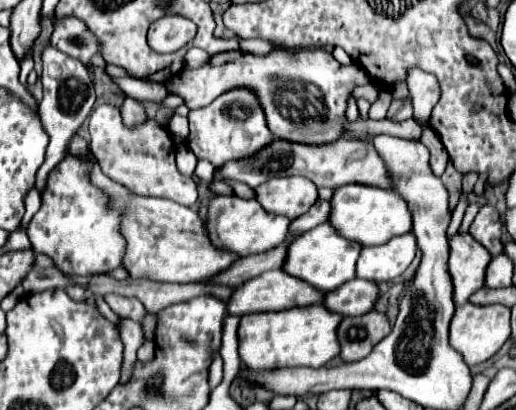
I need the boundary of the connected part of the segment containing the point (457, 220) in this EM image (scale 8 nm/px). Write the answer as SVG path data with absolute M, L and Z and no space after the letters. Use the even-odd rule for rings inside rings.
M461 195L455 211L453 211L453 217L451 217L451 223L449 223L449 229L447 229L447 239L451 239L457 231L459 231L459 225L461 225L461 219L463 219L463 213L467 209L467 201L465 201L465 195Z

